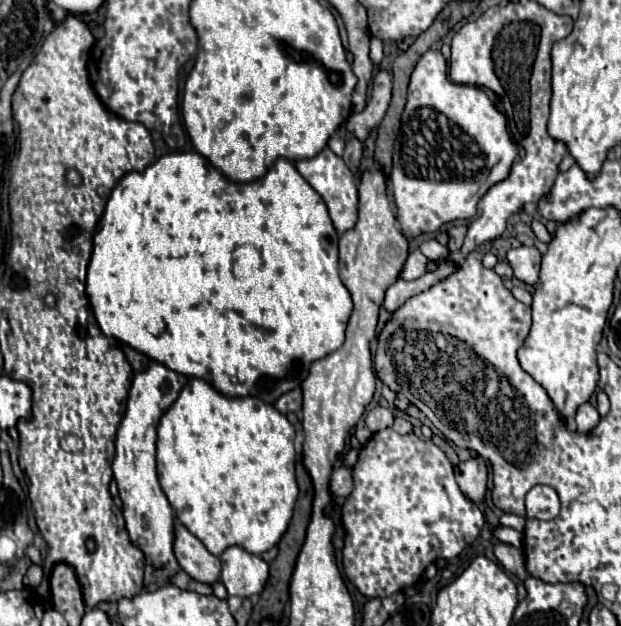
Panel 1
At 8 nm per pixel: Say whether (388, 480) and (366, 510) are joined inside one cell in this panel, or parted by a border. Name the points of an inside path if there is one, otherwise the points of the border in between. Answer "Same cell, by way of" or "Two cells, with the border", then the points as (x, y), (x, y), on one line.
Same cell, by way of (379, 500)

